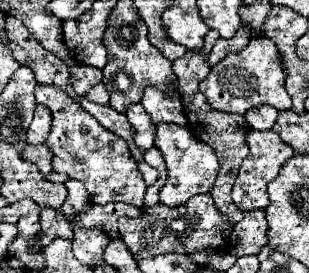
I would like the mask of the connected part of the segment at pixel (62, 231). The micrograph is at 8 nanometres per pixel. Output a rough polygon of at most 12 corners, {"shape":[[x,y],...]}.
{"shape":[[61,209],[41,210],[38,243],[73,240],[72,223]]}

